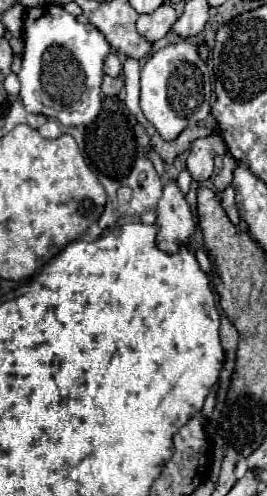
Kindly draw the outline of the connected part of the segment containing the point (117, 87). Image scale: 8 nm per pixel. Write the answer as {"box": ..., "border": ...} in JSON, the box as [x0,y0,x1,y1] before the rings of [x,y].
{"box":[101,75,123,95],"border":[[[109,75],[103,77],[103,83],[101,83],[103,95],[119,95],[121,89],[123,89],[123,81],[119,77],[109,77]]]}

